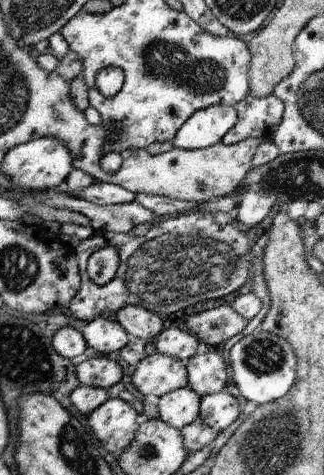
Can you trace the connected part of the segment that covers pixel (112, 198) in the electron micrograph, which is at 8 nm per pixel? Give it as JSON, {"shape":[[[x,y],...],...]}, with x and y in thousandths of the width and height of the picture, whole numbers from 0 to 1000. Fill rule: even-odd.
{"shape":[[[296,381],[278,394],[259,396],[250,404],[222,404],[207,398],[213,408],[281,423],[306,434],[336,434],[352,429],[392,429],[420,423],[423,408],[383,398],[364,387],[330,387]]]}

